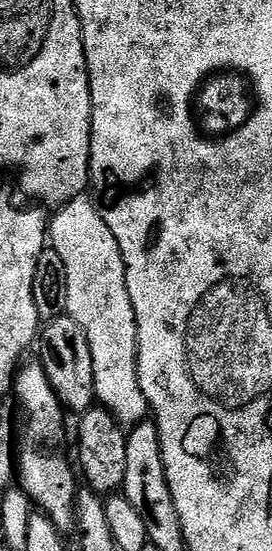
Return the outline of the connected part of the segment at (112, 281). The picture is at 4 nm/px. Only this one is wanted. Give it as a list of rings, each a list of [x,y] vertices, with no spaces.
[[[89,196],[74,197],[57,210],[55,217],[48,221],[48,241],[60,255],[61,272],[66,283],[66,313],[84,331],[88,347],[92,351],[92,375],[94,376],[94,395],[97,404],[105,412],[111,413],[119,425],[133,427],[148,417],[148,406],[144,391],[140,391],[138,378],[138,328],[136,311],[132,311],[132,299],[126,286],[126,268],[116,243],[116,235],[108,231],[108,223],[98,214],[98,206]]]

